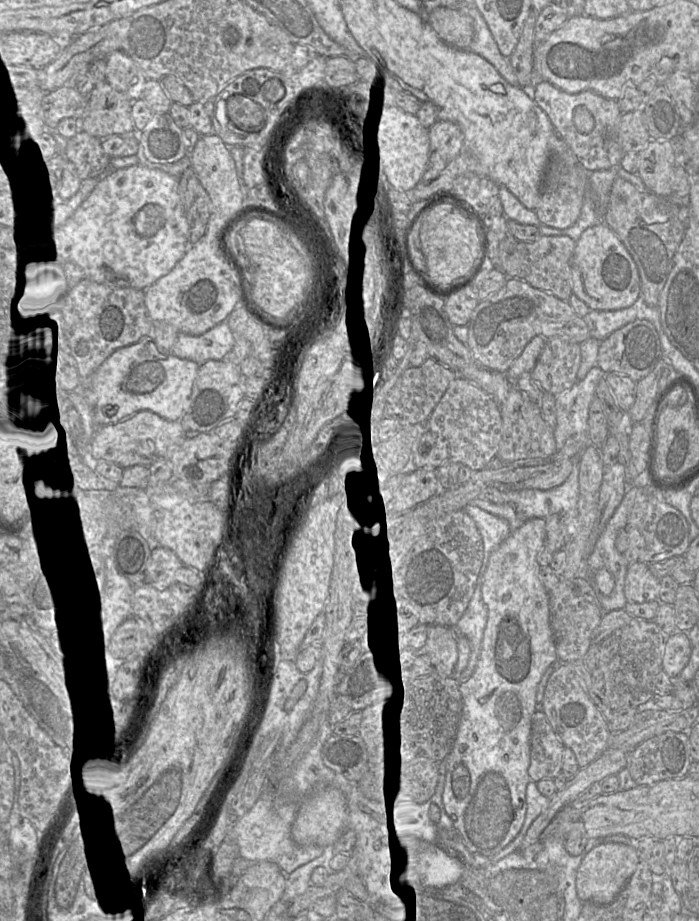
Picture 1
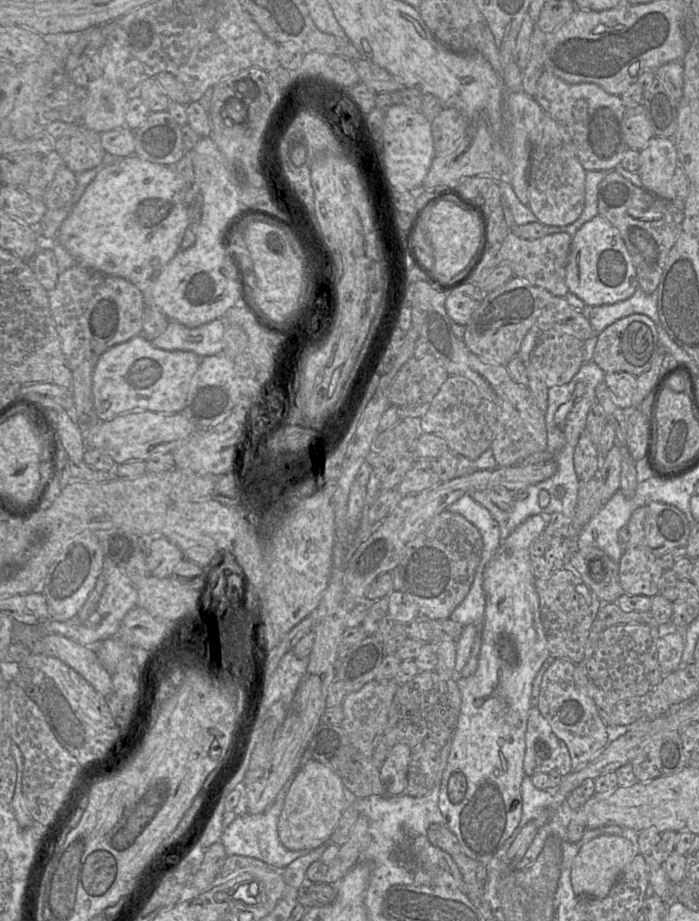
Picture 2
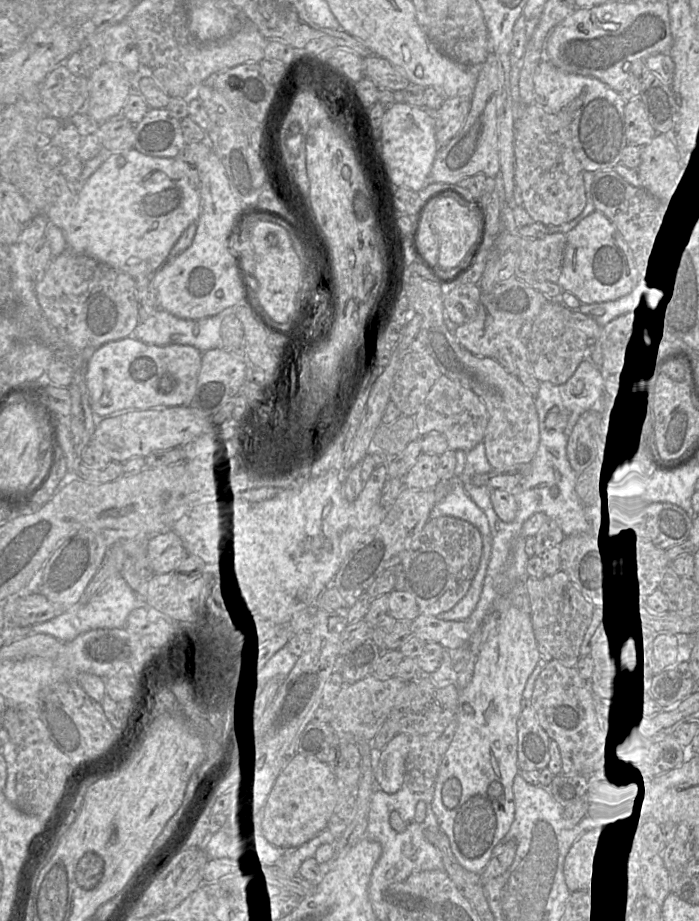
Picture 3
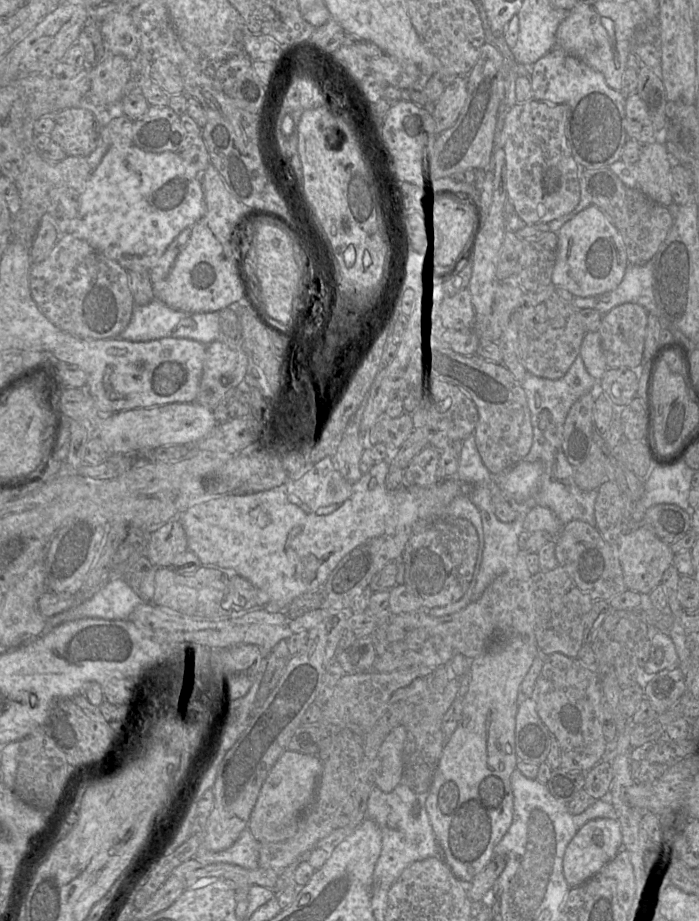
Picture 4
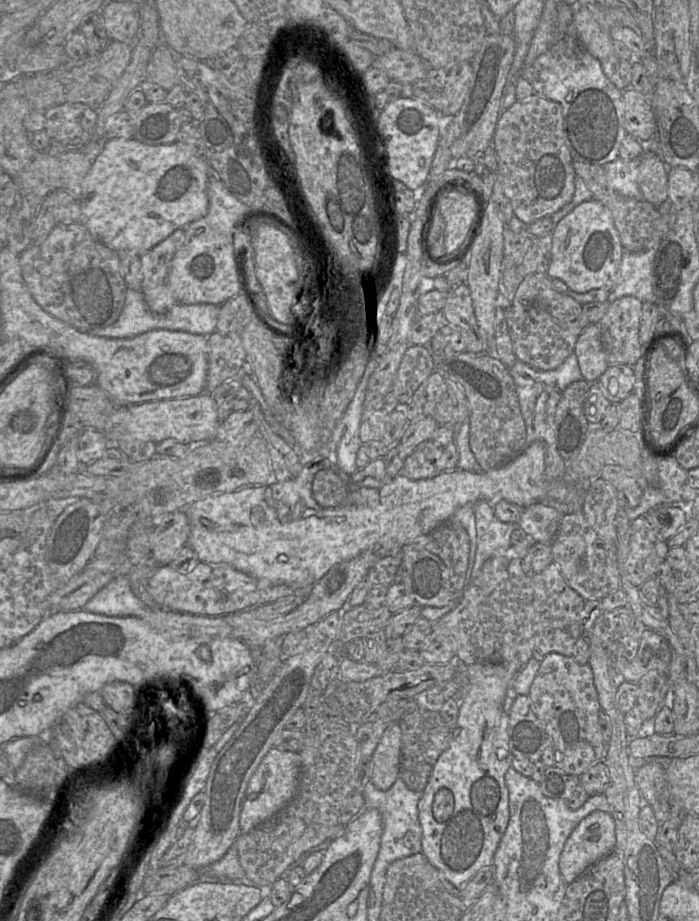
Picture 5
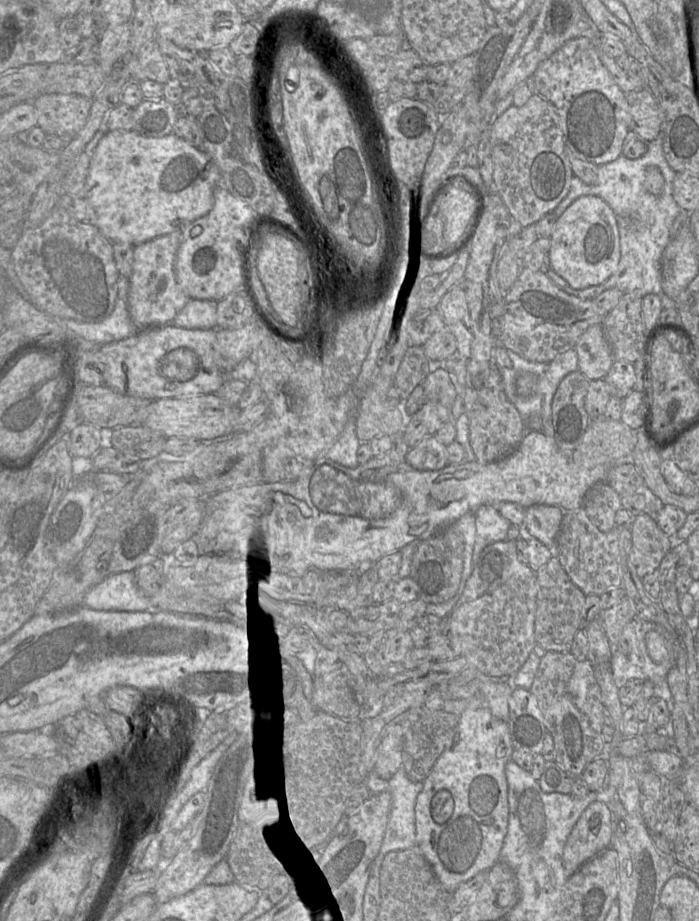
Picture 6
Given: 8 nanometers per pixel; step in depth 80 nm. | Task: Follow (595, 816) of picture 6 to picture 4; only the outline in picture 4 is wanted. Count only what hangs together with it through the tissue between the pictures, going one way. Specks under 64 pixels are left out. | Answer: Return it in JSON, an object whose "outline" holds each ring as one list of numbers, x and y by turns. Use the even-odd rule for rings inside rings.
{"outline":[[597,818,588,821,578,830,565,850,563,873,566,882,571,888,586,883,622,849,622,833,617,819]]}

